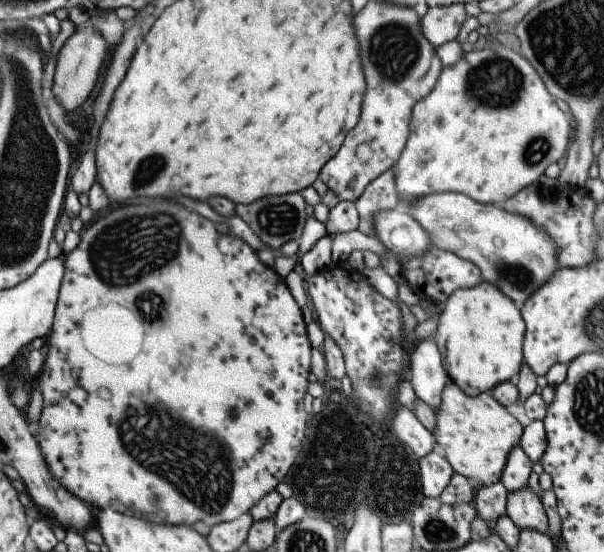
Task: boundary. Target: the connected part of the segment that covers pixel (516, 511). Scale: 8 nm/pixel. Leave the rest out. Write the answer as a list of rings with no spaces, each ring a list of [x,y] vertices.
[[[528,485],[524,489],[507,493],[505,513],[519,530],[534,529],[534,531],[540,531],[542,535],[548,535],[546,516],[540,498]]]

